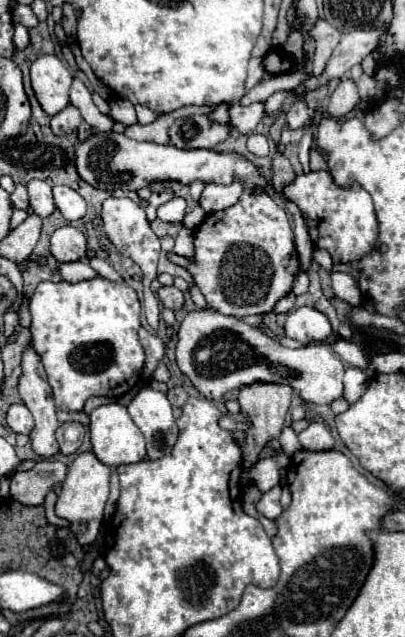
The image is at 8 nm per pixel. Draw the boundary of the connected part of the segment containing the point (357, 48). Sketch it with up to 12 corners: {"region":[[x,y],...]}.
{"region":[[383,29],[345,33],[305,91],[341,79],[377,47]]}

